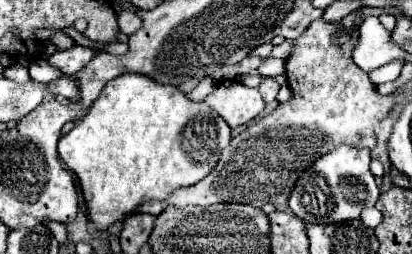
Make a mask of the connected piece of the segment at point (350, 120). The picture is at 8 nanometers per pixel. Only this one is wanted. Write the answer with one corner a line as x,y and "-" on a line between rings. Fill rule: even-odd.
322,18
314,20
296,40
298,44
286,60
286,76
292,98
278,104
274,112
232,138
228,148
222,152
218,166
204,180
194,186
180,188
162,202
146,202
136,212
156,216
166,206
186,208
190,204
210,206
218,202
244,202
254,208
262,208
268,202
274,206
286,206
300,172
308,170
316,158
324,156
324,152
330,152
340,144
372,150
376,146
374,128
388,116
396,102
394,96
382,96
376,92
368,72
352,60
356,44
348,34
340,32
340,22
324,22
-
336,34
340,34
338,40
334,40
-
346,46
352,46
348,54
344,52

